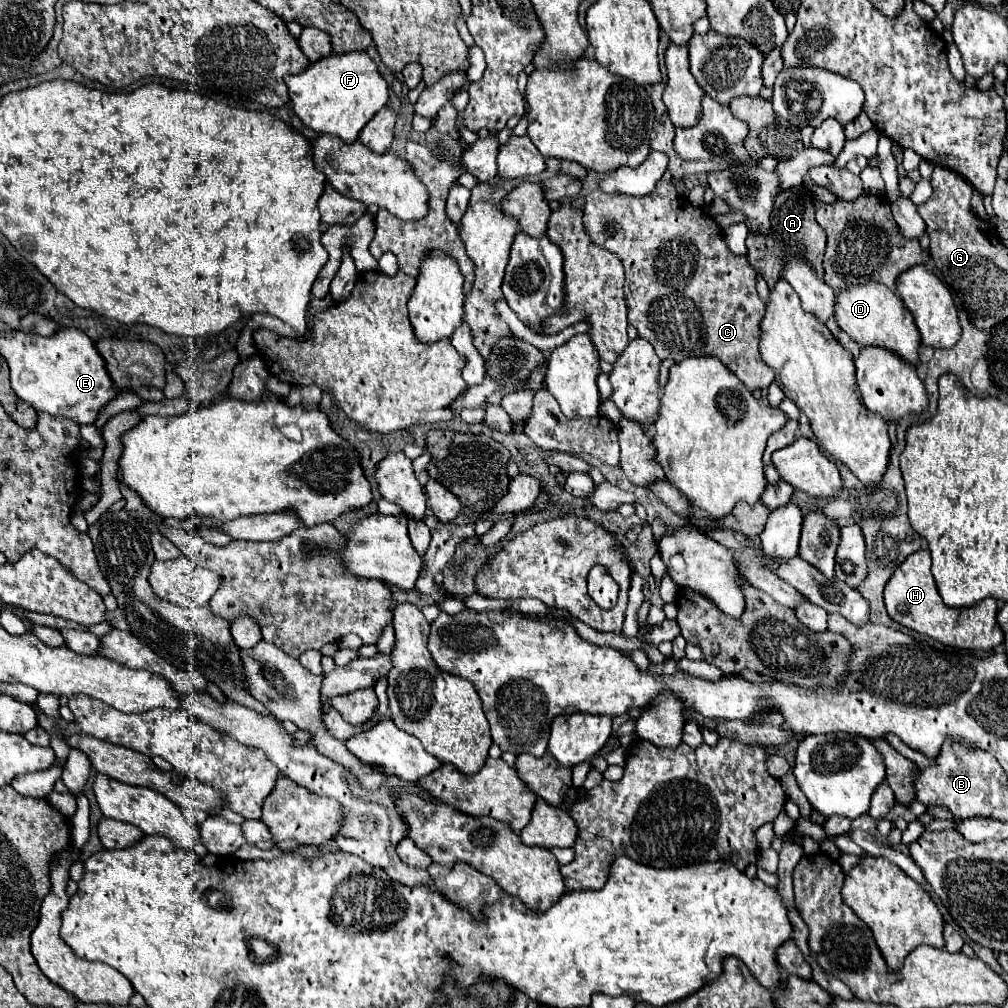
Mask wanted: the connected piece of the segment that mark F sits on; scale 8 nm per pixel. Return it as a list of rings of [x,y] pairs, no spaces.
[[[366,52],[330,54],[310,64],[302,74],[286,76],[284,82],[290,92],[292,108],[304,126],[320,134],[340,136],[344,142],[356,142],[362,128],[390,102],[388,84]]]

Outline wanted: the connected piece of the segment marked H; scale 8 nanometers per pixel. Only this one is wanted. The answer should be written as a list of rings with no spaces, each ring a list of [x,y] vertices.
[[[918,550],[910,554],[910,558],[898,566],[898,570],[892,574],[884,588],[884,604],[888,616],[918,632],[924,634],[944,646],[950,648],[960,648],[960,650],[994,650],[1002,644],[1004,634],[1002,628],[996,622],[998,614],[998,604],[992,598],[982,600],[980,604],[972,608],[950,608],[942,602],[932,572],[930,572],[930,552],[928,550]]]

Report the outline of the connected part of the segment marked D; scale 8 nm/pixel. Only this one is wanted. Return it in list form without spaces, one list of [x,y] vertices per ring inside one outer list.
[[[872,282],[866,286],[854,286],[850,290],[838,292],[836,322],[862,348],[864,346],[886,348],[912,366],[920,364],[918,348],[922,346],[922,340],[920,340],[920,332],[912,320],[912,314],[910,314],[910,310],[906,310],[900,296],[892,290],[886,290],[886,286],[882,286],[882,284]]]

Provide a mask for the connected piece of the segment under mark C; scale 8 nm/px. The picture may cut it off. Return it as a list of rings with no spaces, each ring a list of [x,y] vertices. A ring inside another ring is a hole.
[[[660,180],[660,182],[656,184],[656,192],[652,192],[652,194],[648,194],[648,196],[640,196],[640,198],[630,196],[630,194],[606,194],[606,192],[602,192],[602,190],[590,192],[590,194],[586,196],[582,222],[584,222],[586,234],[590,236],[590,240],[592,240],[596,246],[606,248],[606,250],[610,250],[610,252],[614,252],[614,254],[620,256],[620,260],[622,260],[622,264],[624,264],[624,268],[626,268],[626,292],[624,292],[624,294],[626,294],[626,306],[628,306],[628,324],[638,330],[640,338],[648,340],[648,342],[654,346],[654,350],[656,350],[656,354],[658,354],[660,360],[668,360],[668,358],[670,358],[670,360],[674,360],[674,362],[682,362],[682,360],[692,358],[692,356],[712,356],[712,358],[718,358],[724,366],[730,366],[730,370],[740,378],[740,382],[742,382],[748,390],[754,392],[754,390],[762,390],[762,388],[768,388],[768,386],[770,386],[770,382],[774,380],[774,372],[770,370],[770,366],[766,366],[766,364],[762,362],[760,350],[758,350],[760,334],[762,334],[760,322],[762,322],[762,318],[764,318],[764,310],[766,310],[766,308],[764,308],[764,304],[760,302],[758,292],[756,292],[756,272],[754,272],[752,266],[748,264],[746,256],[738,256],[738,254],[734,254],[734,252],[728,248],[728,244],[726,244],[726,240],[724,240],[724,234],[722,234],[722,228],[714,222],[712,216],[708,216],[708,214],[706,214],[704,210],[700,210],[700,208],[694,208],[690,202],[680,200],[680,196],[678,196],[678,192],[676,192],[676,188],[674,188],[672,182]],[[606,220],[618,222],[618,224],[620,224],[620,232],[616,232],[614,236],[604,234],[604,222],[606,222]]]

